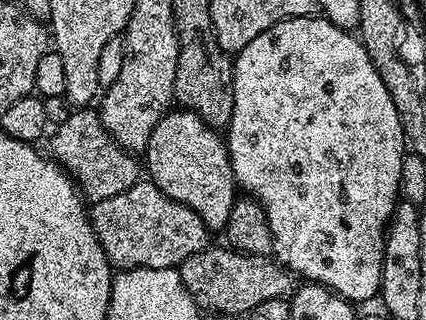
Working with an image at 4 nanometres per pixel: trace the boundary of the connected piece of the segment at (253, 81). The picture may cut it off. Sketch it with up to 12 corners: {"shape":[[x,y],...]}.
{"shape":[[287,18],[232,64],[237,187],[275,261],[380,292],[398,108],[355,33]]}

